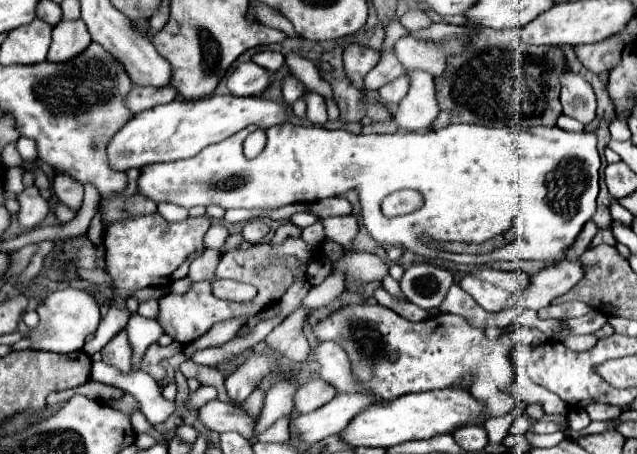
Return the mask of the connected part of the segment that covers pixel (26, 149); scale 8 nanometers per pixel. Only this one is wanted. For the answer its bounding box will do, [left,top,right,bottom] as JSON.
[16,137,36,159]

